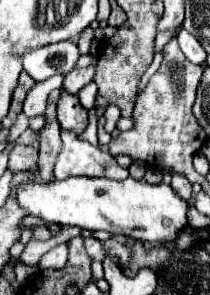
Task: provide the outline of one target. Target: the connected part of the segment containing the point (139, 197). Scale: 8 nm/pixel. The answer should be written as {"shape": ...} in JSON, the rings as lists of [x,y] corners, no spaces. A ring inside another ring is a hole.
{"shape":[[[69,177],[65,181],[41,183],[33,179],[17,189],[17,201],[23,207],[49,223],[81,227],[89,231],[107,231],[149,243],[175,243],[179,233],[189,225],[189,201],[181,199],[171,185],[151,185],[145,179],[127,177],[125,181]]]}

